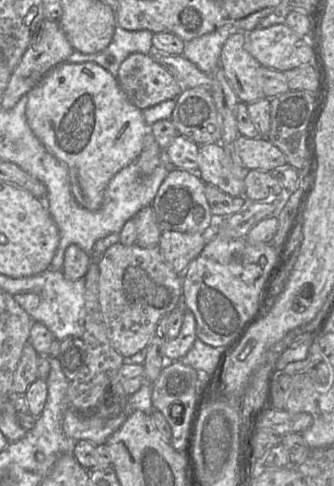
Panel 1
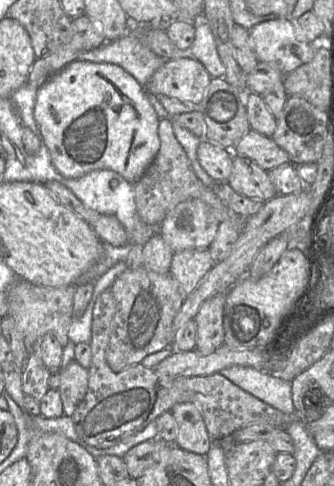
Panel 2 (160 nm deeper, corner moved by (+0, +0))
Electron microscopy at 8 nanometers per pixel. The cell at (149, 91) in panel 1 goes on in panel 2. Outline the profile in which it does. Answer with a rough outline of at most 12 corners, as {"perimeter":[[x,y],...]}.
{"perimeter":[[197,59],[164,62],[148,94],[197,105],[211,78]]}

